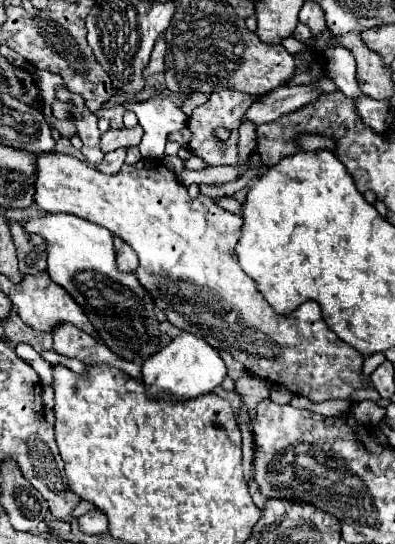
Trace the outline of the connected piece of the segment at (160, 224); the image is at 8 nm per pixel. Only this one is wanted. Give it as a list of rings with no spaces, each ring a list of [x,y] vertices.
[[[45,152],[35,156],[35,204],[43,212],[67,212],[99,226],[111,230],[111,234],[123,238],[139,256],[137,278],[151,292],[157,308],[167,312],[167,318],[173,326],[185,332],[207,338],[207,342],[219,350],[225,350],[239,360],[247,372],[265,378],[273,384],[283,384],[291,394],[307,396],[311,402],[325,402],[333,398],[349,400],[361,388],[371,388],[369,380],[363,380],[363,362],[365,358],[355,352],[349,344],[343,344],[325,326],[321,308],[317,302],[307,300],[297,310],[289,312],[289,320],[277,314],[259,292],[255,280],[247,276],[235,256],[235,244],[241,234],[241,216],[221,210],[209,196],[199,194],[195,200],[189,198],[187,188],[179,182],[177,176],[163,166],[161,160],[141,158],[137,164],[123,168],[117,174],[99,174],[93,182],[97,198],[83,198],[83,162],[59,154]]]

